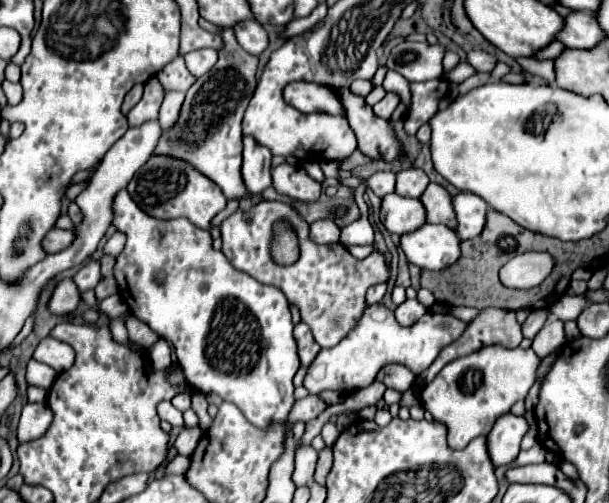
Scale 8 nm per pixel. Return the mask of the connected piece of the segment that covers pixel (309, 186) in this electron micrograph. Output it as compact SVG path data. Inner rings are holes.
M282 163L272 171L272 181L278 193L296 199L296 201L318 201L320 199L320 183L310 179L308 173L300 165Z

